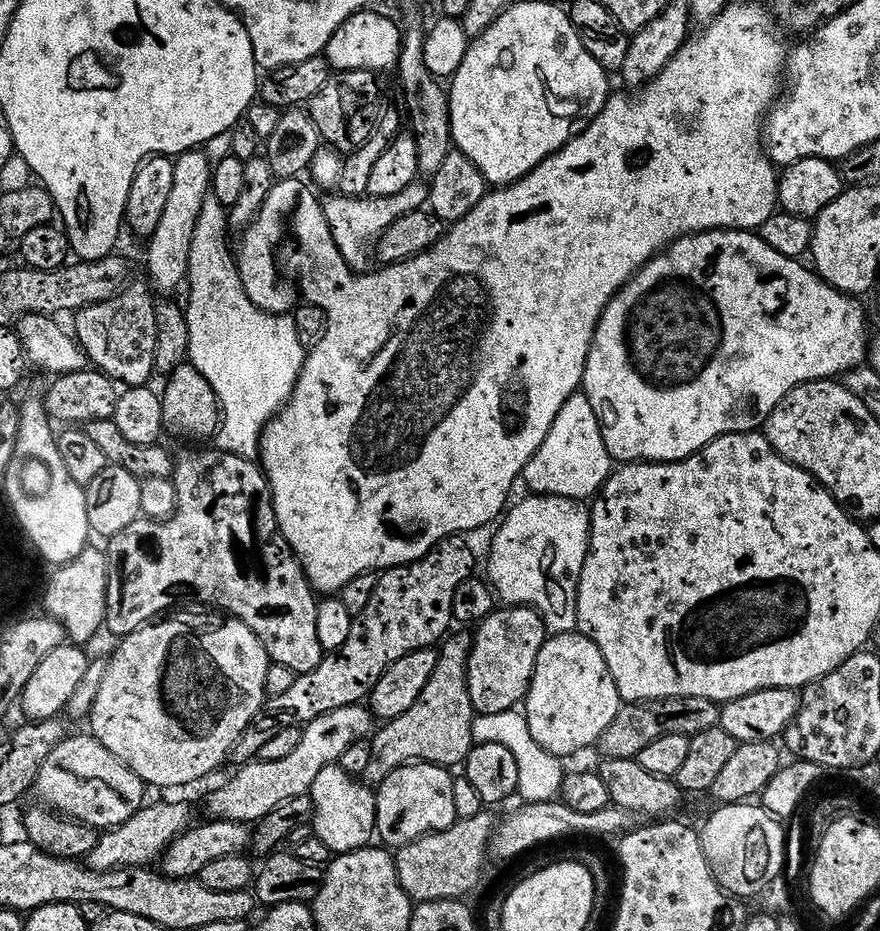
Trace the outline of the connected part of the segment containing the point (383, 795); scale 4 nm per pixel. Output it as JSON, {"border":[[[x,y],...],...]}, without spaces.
{"border":[[[412,762],[402,767],[406,768],[390,773],[375,793],[375,827],[378,829],[378,836],[385,840],[383,843],[392,850],[399,850],[408,844],[423,841],[431,832],[447,833],[458,821],[457,781],[452,780],[453,773],[447,767],[423,762]]]}

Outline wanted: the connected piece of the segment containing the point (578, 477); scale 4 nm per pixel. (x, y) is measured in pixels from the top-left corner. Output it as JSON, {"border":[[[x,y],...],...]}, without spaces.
{"border":[[[577,394],[564,403],[554,418],[542,446],[524,467],[522,480],[532,487],[535,495],[588,502],[599,493],[614,471],[611,455],[613,453],[604,441],[592,403],[583,394]]]}

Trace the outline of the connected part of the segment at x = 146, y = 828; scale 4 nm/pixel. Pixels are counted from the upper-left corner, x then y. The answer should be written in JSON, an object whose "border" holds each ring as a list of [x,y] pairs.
{"border":[[[158,802],[146,808],[139,807],[127,822],[112,831],[105,831],[95,847],[84,858],[84,866],[92,872],[111,872],[117,868],[147,867],[191,825],[190,810],[176,802]]]}

